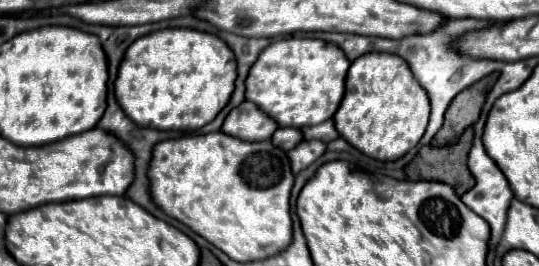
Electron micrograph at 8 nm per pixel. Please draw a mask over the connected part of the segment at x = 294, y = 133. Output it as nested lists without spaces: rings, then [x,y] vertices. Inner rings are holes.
[[[278,128],[272,136],[272,144],[276,144],[276,148],[282,148],[282,150],[290,150],[294,148],[298,142],[302,140],[302,132],[296,130],[296,128]]]

